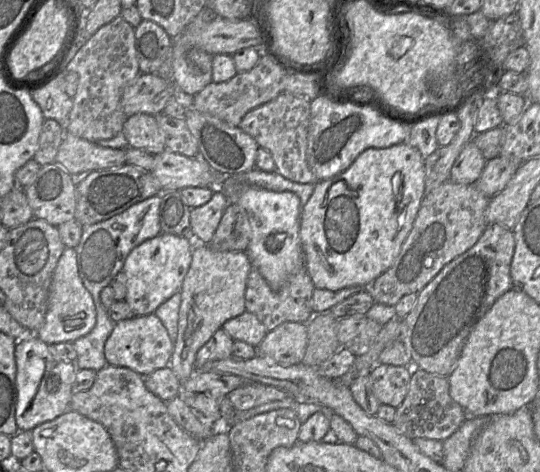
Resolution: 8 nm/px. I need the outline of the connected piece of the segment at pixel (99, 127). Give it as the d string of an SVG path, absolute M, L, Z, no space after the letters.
M121 16L116 17L86 41L65 70L79 76L65 135L70 134L97 143L122 133L128 118L121 106L122 91L141 73L135 46L135 28Z

